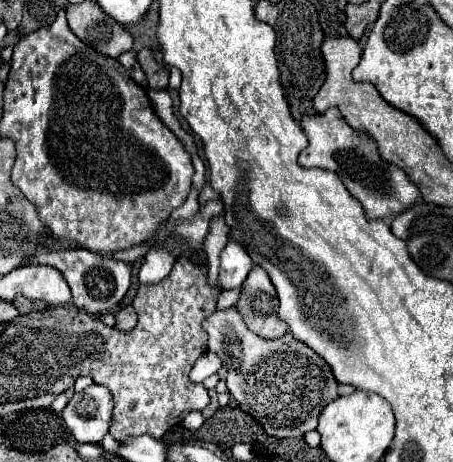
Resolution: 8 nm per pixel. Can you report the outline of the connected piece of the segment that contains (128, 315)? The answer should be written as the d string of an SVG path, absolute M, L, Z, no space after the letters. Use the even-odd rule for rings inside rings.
M133 306L121 308L121 310L115 314L115 318L117 318L115 328L125 330L125 332L127 332L127 330L133 330L135 324L137 324L137 314L135 314L135 308L133 308Z

